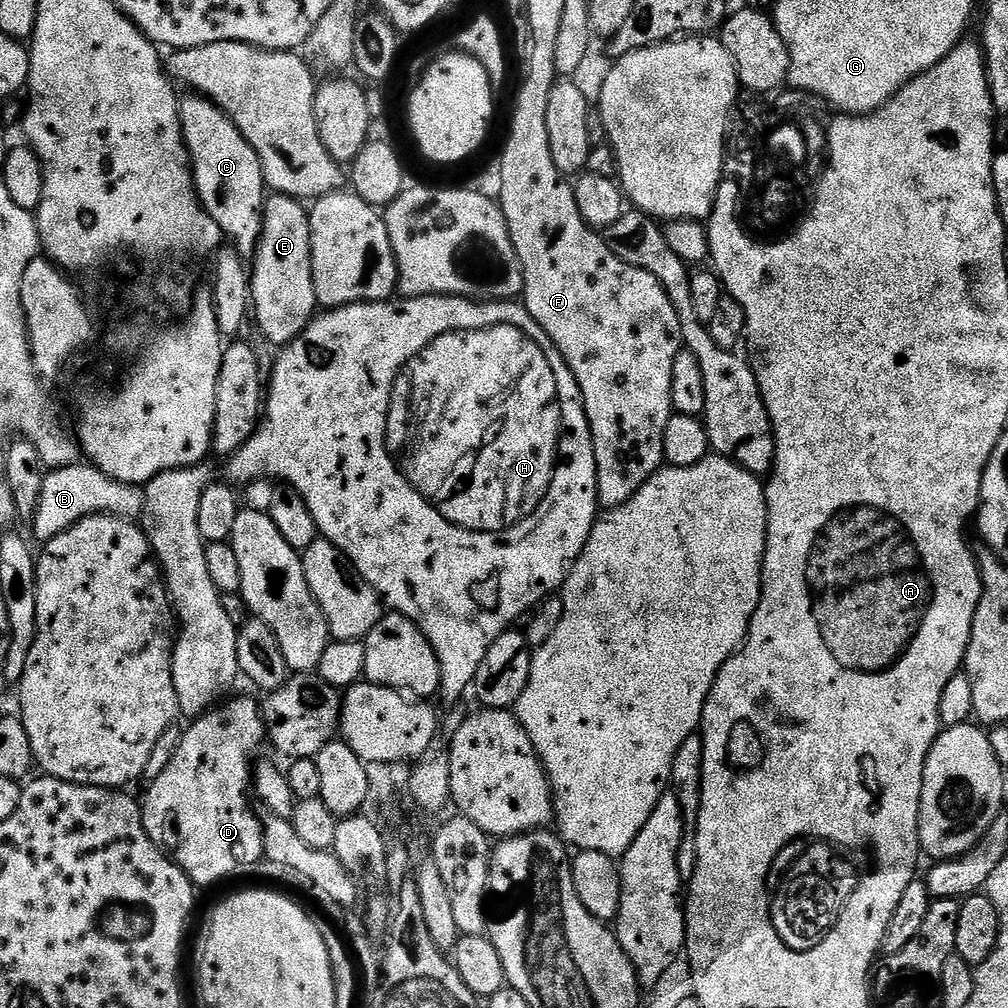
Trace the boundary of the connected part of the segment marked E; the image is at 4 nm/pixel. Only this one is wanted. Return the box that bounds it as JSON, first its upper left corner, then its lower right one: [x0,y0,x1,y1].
[250,194,318,346]

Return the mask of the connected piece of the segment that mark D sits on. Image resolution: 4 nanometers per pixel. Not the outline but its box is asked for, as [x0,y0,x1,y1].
[142,696,266,886]

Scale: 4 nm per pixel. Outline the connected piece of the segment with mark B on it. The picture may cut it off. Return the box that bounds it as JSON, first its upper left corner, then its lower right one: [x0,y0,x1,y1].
[32,462,145,544]

